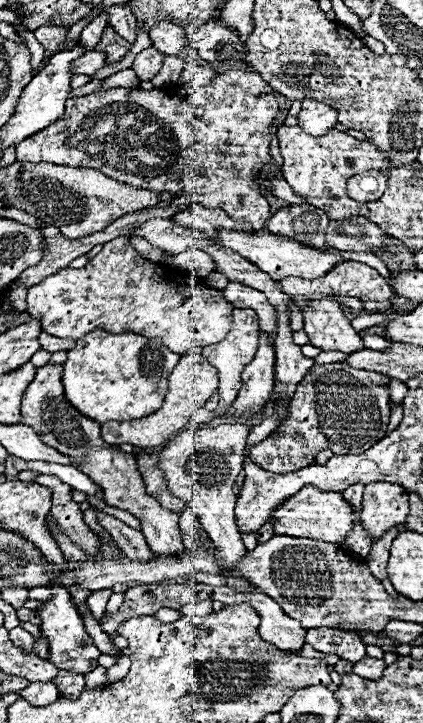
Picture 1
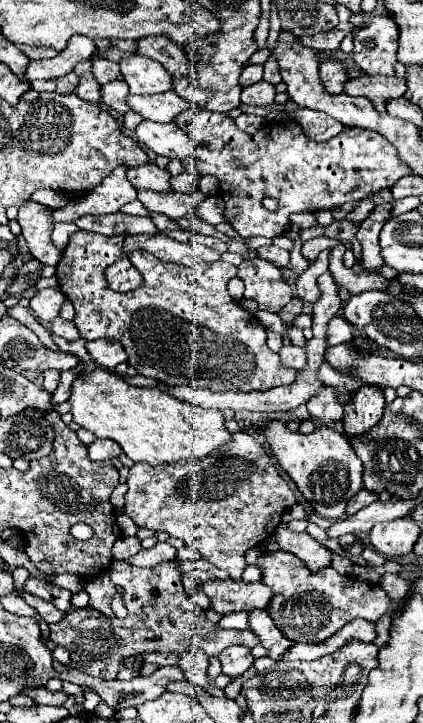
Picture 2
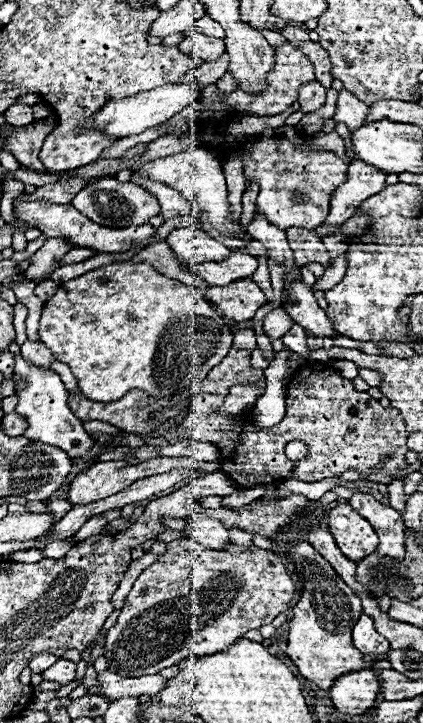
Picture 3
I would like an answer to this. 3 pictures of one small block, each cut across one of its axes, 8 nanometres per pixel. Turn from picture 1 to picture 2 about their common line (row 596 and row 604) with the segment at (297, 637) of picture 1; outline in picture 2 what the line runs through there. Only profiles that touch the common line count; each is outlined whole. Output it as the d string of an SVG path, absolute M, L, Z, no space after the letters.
M184 574L184 588L188 594L192 594L194 586L200 584L204 594L212 600L212 608L218 614L228 614L234 610L268 610L268 604L272 600L272 588L268 588L262 582L244 582L244 580L208 580L200 582Z

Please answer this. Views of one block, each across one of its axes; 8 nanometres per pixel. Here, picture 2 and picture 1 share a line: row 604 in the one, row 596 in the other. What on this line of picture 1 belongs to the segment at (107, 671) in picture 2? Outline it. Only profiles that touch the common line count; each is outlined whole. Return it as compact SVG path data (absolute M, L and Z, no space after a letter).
M144 584L126 592L124 604L116 612L112 624L100 624L112 638L118 636L118 626L124 618L136 618L136 614L156 614L160 608L182 610L186 604L196 602L196 590L190 584Z

